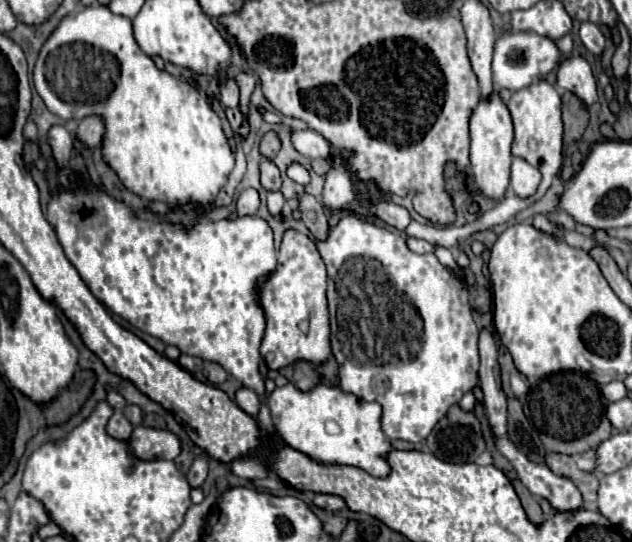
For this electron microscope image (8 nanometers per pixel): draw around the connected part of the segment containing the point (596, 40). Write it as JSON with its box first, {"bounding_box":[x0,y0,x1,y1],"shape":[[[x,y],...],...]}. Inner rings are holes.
{"bounding_box":[580,21,604,55],"shape":[[[590,21],[582,23],[580,25],[580,39],[582,39],[582,43],[586,45],[588,51],[592,51],[594,55],[602,55],[602,51],[604,51],[604,35],[598,29],[598,25],[594,25]]]}

